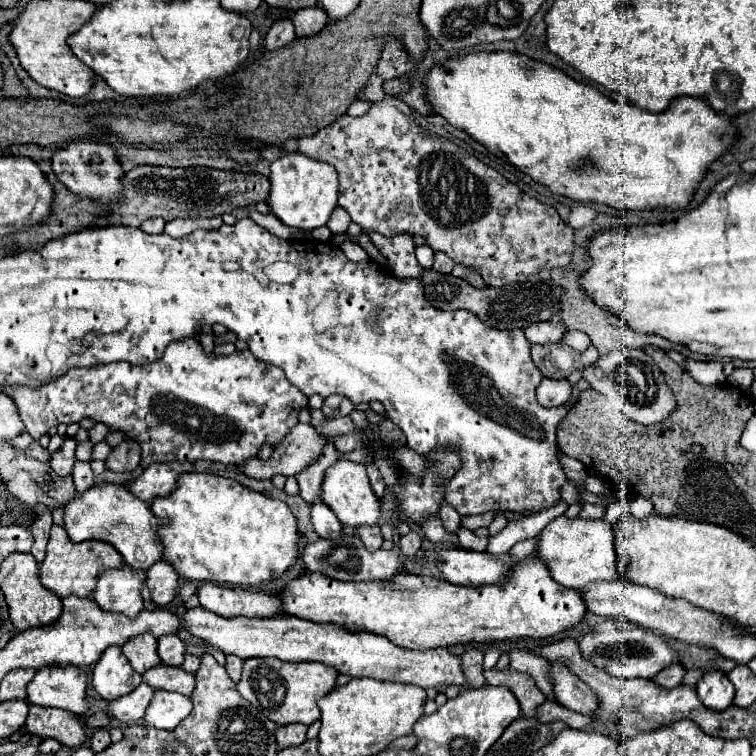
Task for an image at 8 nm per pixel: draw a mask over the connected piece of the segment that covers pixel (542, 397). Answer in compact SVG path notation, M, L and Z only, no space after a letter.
M544 378L538 388L536 388L538 404L544 408L556 408L562 406L570 400L572 396L572 386L568 380L554 380L554 378Z

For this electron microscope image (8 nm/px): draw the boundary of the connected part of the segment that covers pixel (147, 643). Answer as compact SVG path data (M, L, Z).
M150 632L126 640L122 644L122 652L138 674L144 674L148 668L160 664L160 658L156 654L156 636L152 636Z

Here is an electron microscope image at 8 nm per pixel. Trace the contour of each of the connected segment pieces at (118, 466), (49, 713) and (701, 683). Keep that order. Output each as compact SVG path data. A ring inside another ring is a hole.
M124 440L106 458L106 468L114 472L130 472L140 464L140 444L136 440Z
M28 704L28 716L24 728L30 734L42 738L56 738L58 742L72 748L80 746L86 738L82 722L68 710L60 708L36 708L34 704Z
M704 670L696 684L696 692L700 702L712 710L726 710L734 698L734 686L720 670Z

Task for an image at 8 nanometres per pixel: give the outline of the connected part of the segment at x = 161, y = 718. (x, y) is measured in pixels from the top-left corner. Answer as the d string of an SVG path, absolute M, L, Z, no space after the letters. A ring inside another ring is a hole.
M156 690L152 696L152 704L148 704L146 714L142 718L144 726L160 728L160 730L174 730L180 720L184 720L192 710L192 702L188 696L178 692Z

